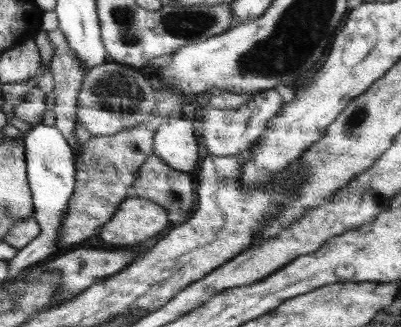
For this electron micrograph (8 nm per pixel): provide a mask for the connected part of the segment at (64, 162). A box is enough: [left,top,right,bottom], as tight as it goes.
[17,124,78,273]

